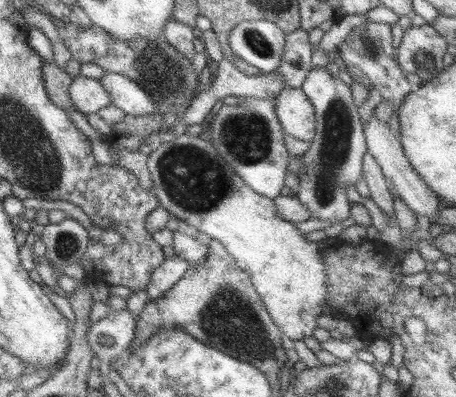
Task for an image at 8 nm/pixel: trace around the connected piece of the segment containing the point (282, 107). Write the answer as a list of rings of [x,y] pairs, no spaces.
[[[282,88],[274,97],[274,115],[283,133],[310,142],[314,135],[314,109],[300,88]]]

